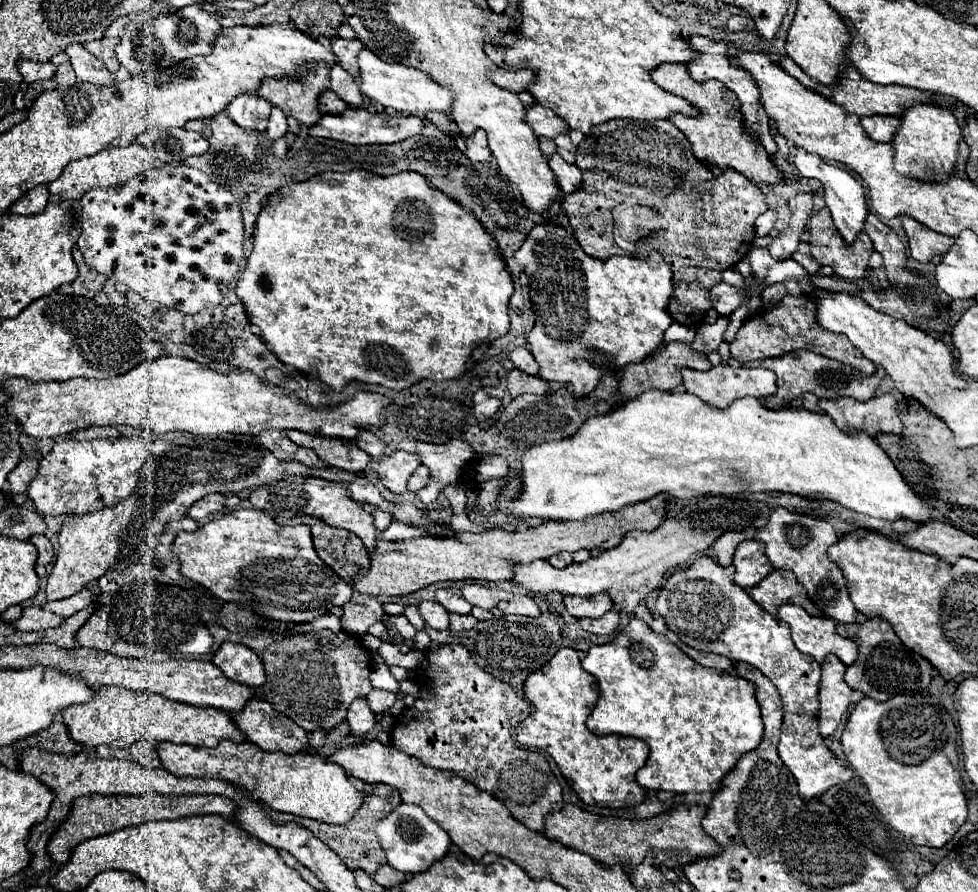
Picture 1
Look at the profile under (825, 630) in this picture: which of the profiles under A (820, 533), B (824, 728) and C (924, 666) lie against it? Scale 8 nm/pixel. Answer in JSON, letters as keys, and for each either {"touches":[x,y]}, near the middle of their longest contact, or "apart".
{"A":{"touches":[830,618]},"B":{"touches":[837,657]},"C":{"touches":[850,638]}}

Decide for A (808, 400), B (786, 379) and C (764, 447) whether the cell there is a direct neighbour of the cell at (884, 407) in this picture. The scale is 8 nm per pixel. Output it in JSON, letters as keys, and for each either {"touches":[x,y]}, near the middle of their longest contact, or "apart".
{"A":{"touches":[820,407]},"B":{"touches":[848,396]},"C":{"touches":[847,429]}}

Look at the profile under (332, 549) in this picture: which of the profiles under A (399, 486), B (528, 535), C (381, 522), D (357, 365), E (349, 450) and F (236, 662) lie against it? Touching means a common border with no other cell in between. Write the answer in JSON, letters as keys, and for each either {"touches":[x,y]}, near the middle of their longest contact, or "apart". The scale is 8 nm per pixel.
{"A":"apart","B":{"touches":[363,568]},"C":"apart","D":"apart","E":"apart","F":"apart"}

